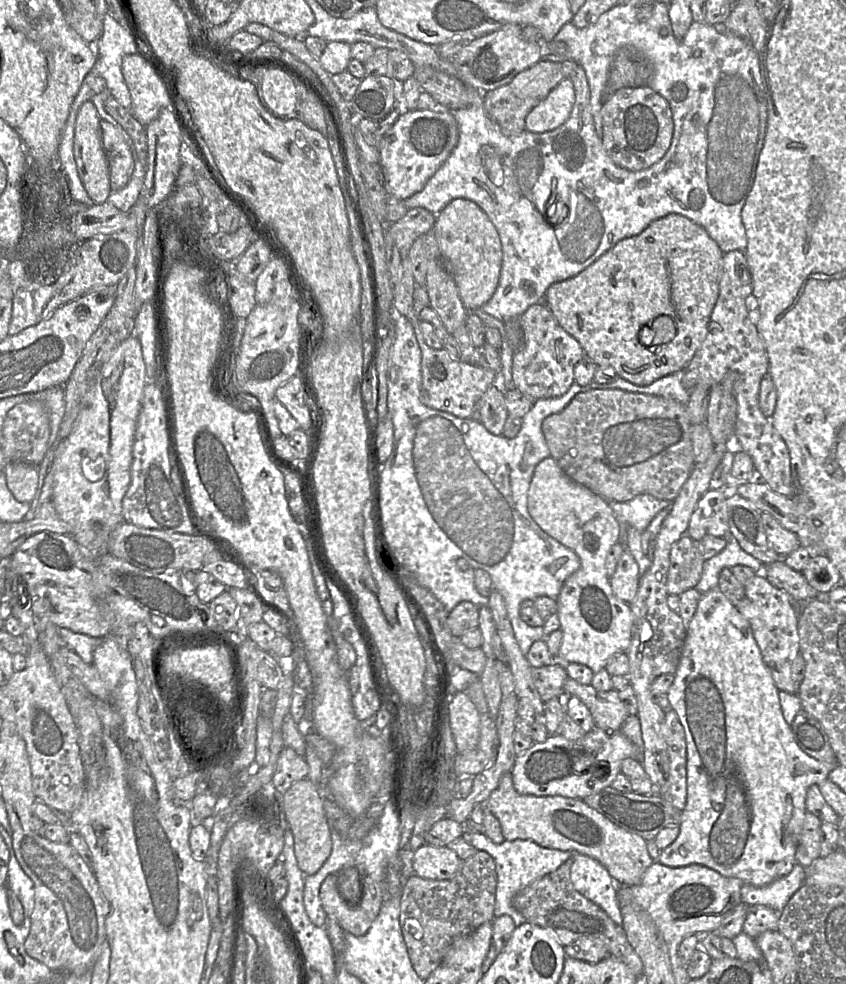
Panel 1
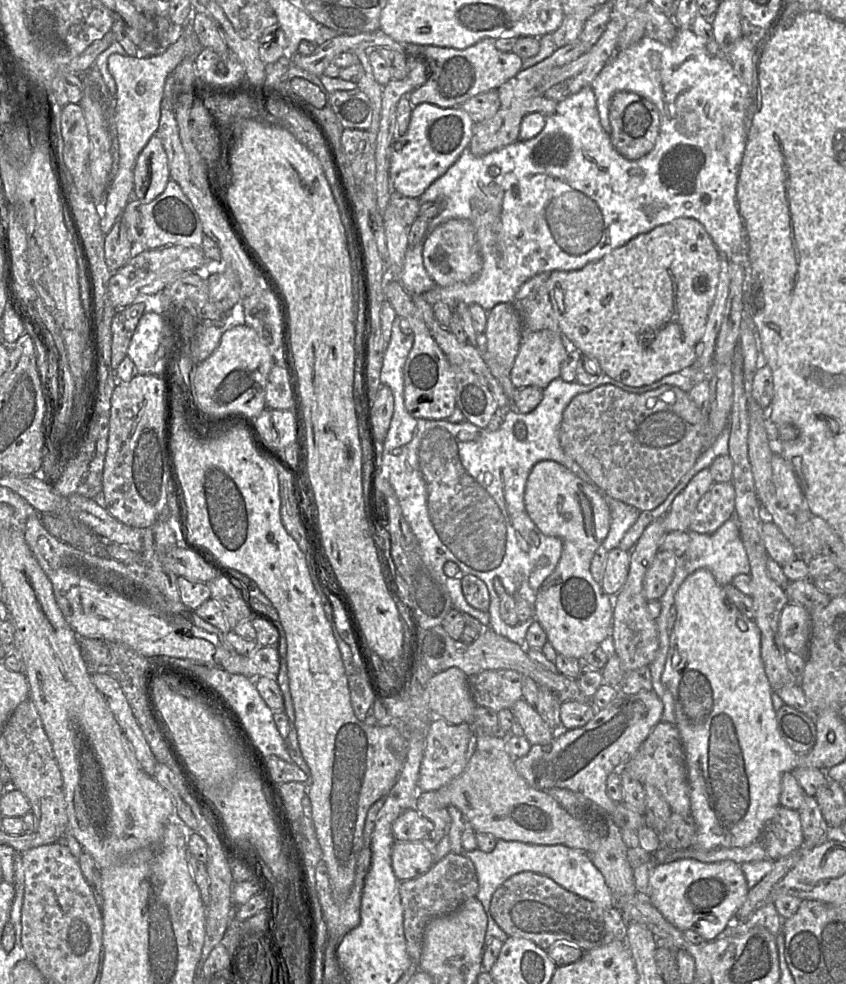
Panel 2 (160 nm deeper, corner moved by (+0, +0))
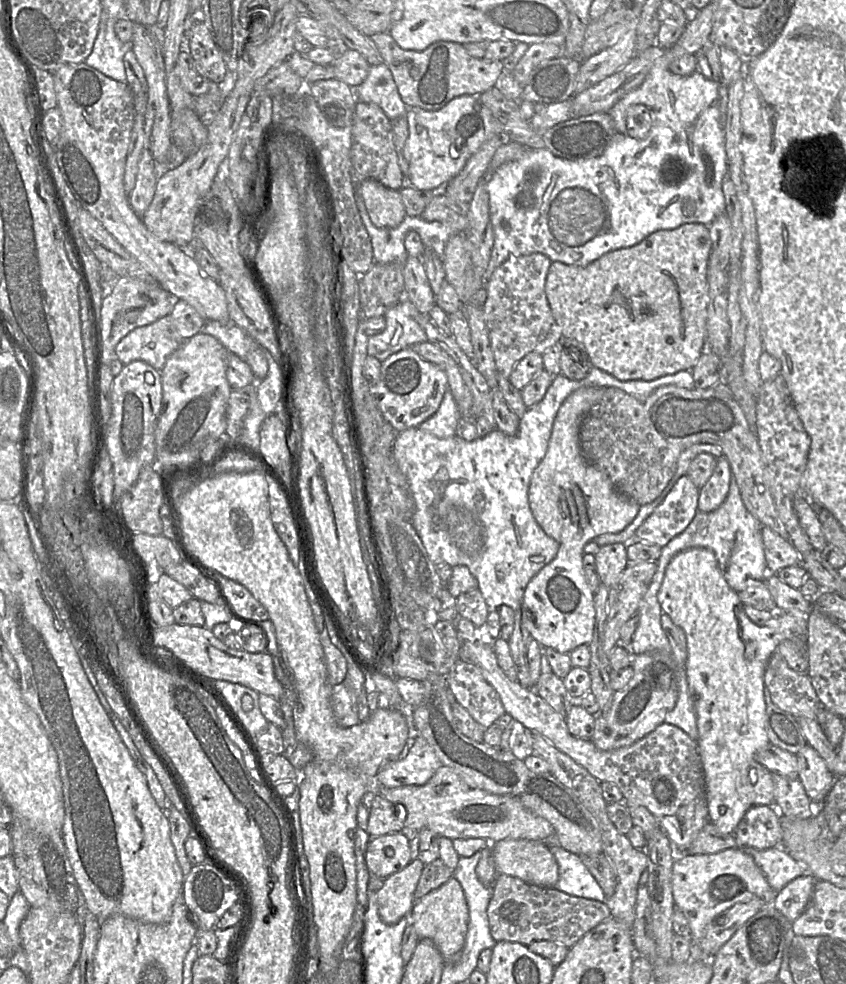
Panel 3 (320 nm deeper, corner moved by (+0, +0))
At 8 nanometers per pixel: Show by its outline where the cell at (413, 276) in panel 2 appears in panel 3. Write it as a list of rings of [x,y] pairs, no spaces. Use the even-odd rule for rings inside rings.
[[[354,191],[356,206],[362,220],[362,223],[370,237],[374,262],[377,263],[399,263],[404,266],[408,253],[404,246],[404,239],[409,231],[417,231],[417,227],[425,224],[425,221],[420,216],[412,217],[406,215],[403,221],[394,228],[380,228],[373,225],[367,213],[363,201]]]

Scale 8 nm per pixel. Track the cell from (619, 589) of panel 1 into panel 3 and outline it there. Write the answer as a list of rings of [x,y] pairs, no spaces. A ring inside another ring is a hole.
[[[622,543],[603,545],[594,556],[600,583],[609,589],[629,565],[626,546]]]

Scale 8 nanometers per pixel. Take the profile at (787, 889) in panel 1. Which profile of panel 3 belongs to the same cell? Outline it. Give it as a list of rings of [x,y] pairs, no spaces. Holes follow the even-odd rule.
[[[744,846],[740,848],[750,855],[765,875],[771,888],[778,892],[789,882],[807,873],[805,867],[795,861],[782,847],[756,849]]]

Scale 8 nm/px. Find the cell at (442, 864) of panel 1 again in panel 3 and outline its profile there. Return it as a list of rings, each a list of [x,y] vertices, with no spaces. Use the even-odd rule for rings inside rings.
[[[402,832],[370,836],[365,862],[370,875],[386,878],[411,862],[410,837]]]

